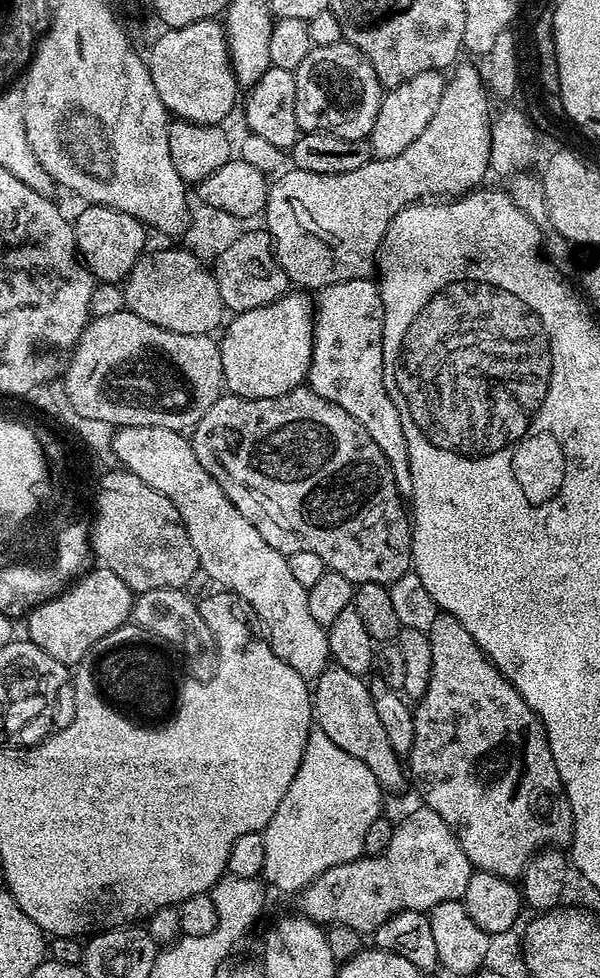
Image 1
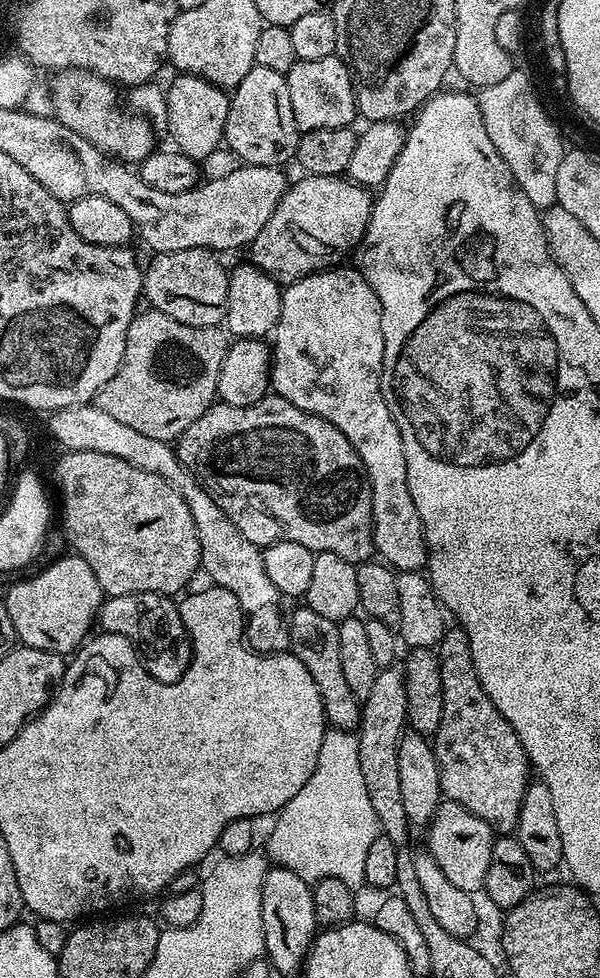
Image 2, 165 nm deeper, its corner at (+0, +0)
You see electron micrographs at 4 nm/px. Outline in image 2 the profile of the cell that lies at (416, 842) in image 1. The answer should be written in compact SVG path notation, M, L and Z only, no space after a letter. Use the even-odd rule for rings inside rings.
M444 798L432 815L426 831L427 851L431 852L438 866L442 866L442 874L446 874L446 878L450 878L450 882L454 882L454 886L459 886L461 890L473 893L483 889L486 870L490 870L492 861L494 829L485 820L466 810L466 806Z

